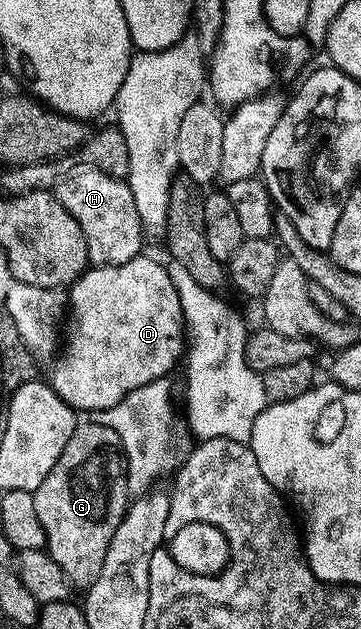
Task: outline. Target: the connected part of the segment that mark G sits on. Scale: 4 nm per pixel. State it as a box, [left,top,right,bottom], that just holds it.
[33,419,129,586]

